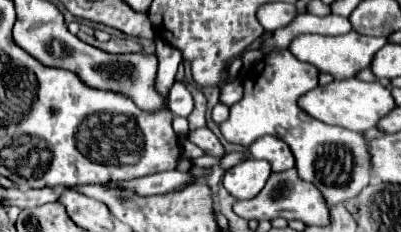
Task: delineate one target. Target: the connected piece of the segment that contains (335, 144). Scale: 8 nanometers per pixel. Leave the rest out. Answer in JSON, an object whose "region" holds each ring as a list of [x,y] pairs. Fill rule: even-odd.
{"region":[[[289,50],[265,56],[243,78],[243,98],[231,106],[229,118],[219,126],[227,142],[249,148],[253,140],[271,134],[279,136],[291,146],[295,162],[299,162],[299,176],[321,190],[327,204],[339,204],[357,196],[369,184],[369,152],[365,138],[357,132],[327,126],[297,106],[297,98],[317,86],[319,70],[307,62],[299,62]],[[257,136],[257,138],[251,138]]]}

